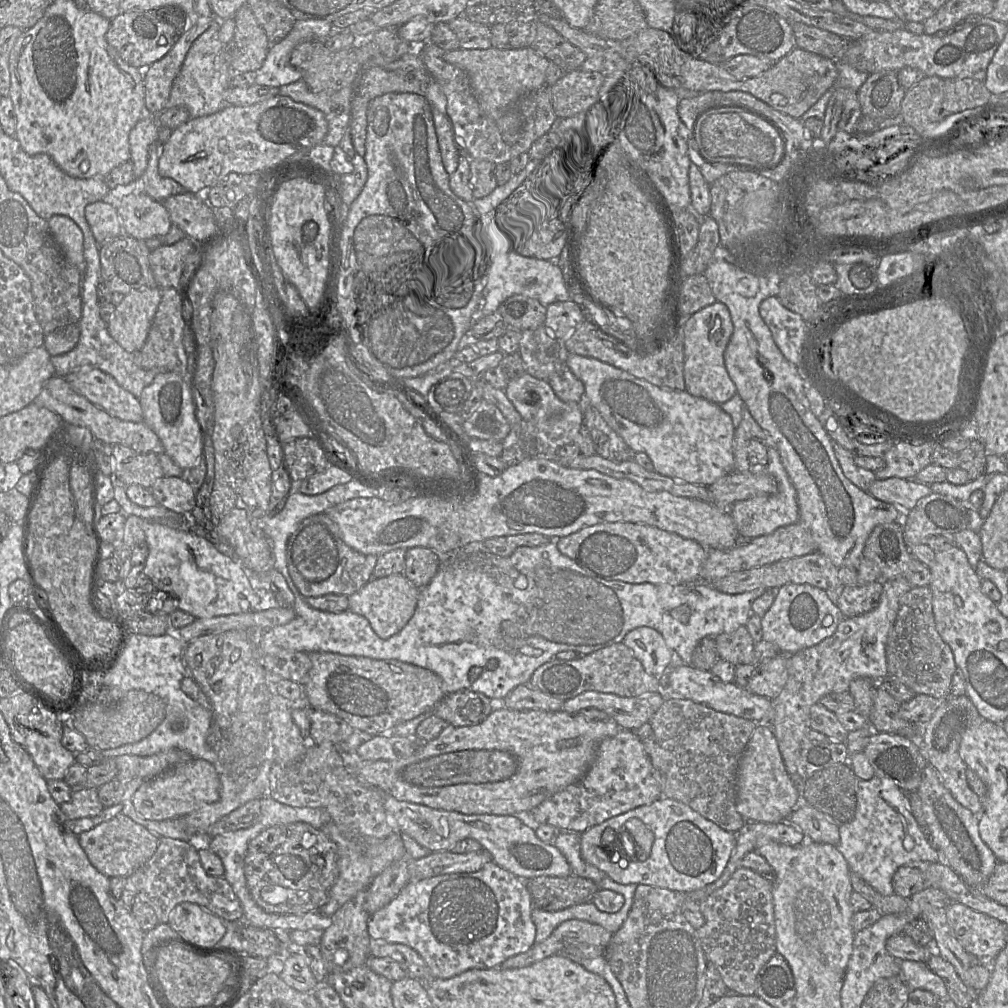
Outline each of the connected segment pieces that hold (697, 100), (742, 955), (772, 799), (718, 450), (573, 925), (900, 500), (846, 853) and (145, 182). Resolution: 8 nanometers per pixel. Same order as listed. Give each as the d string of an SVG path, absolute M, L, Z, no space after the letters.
M722 91L703 92L693 97L684 97L678 107L678 114L685 129L691 129L691 135L695 134L695 125L698 119L710 110L730 106L735 103L729 99L720 97Z
M738 868L729 881L699 903L705 923L696 929L697 937L708 963L715 965L728 992L751 996L756 993L756 979L761 968L776 954L776 930L772 882L747 868Z
M757 725L740 759L736 782L736 809L746 822L785 822L802 802L801 790L786 772L770 725Z
M568 353L565 360L571 372L583 383L584 403L595 407L607 424L635 452L645 453L653 463L654 472L671 479L709 487L734 469L732 418L720 405L692 396L687 391L673 391L597 359Z
M570 919L561 923L546 940L534 944L527 952L508 958L500 967L502 969L523 968L550 956L565 957L582 966L584 966L582 961L603 957L607 964L605 951L612 935L612 933L598 924L593 924L584 920Z
M892 477L877 479L872 482L868 493L874 498L893 504L901 513L901 520L906 512L932 492L930 485L918 482L916 479Z
M873 777L870 780L858 780L856 797L855 816L851 822L839 826L840 840L835 847L844 856L850 871L858 874L879 894L883 896L894 894L892 878L899 867L913 863L937 863L941 861L925 830L918 824L912 814L908 794L892 780L879 777Z
M156 141L149 148L148 165L144 174L137 180L140 189L151 198L162 202L166 198L187 190L169 177L162 177L158 172L159 158L163 152L163 143Z

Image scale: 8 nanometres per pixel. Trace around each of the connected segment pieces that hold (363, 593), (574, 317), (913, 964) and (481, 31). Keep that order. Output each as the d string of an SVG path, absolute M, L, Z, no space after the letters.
M404 574L371 579L359 591L349 596L349 610L365 617L375 633L388 639L399 633L413 617L418 603L419 589Z
M572 300L547 306L544 326L559 341L564 341L584 321L581 307Z
M901 960L900 976L909 990L922 989L935 994L940 1001L949 1000L945 984L925 962Z
M463 15L448 24L456 34L461 49L489 49L492 47L490 25L471 22Z

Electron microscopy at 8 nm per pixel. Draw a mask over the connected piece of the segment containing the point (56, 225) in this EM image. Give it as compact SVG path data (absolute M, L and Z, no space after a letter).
M54 215L48 221L50 233L66 260L84 274L84 237L80 227L69 217Z

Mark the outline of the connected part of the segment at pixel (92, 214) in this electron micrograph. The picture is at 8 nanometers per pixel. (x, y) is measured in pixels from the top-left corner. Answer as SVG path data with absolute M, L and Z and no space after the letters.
M103 200L88 204L85 217L99 245L123 233L117 208Z

